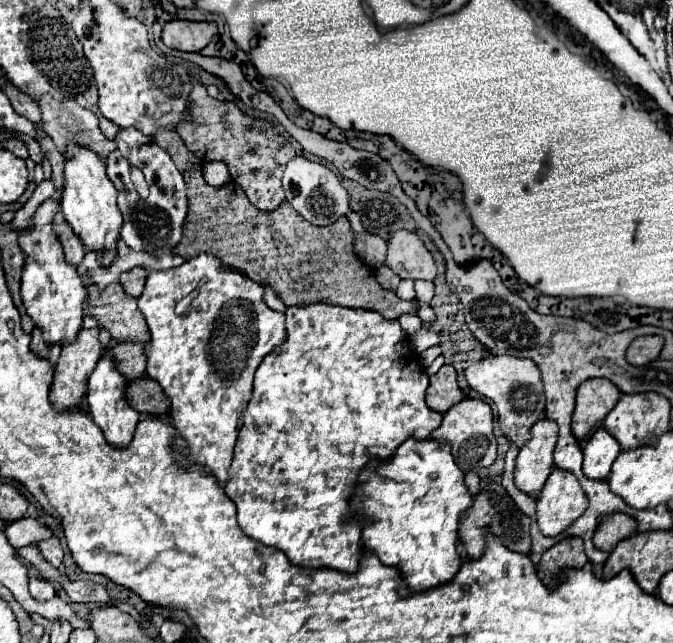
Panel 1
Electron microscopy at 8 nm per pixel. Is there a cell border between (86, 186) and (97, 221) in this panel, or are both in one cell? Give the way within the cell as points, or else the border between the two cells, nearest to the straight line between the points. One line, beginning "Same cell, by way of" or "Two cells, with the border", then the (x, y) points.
Same cell, by way of (89, 205)

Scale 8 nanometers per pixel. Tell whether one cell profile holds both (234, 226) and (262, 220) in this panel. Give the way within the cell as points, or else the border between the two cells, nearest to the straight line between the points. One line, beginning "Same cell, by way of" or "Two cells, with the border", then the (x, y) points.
Same cell, by way of (248, 225)

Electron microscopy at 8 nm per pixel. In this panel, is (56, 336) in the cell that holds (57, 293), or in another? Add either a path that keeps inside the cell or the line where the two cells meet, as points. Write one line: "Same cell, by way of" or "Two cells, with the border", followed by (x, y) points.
Same cell, by way of (56, 315)

